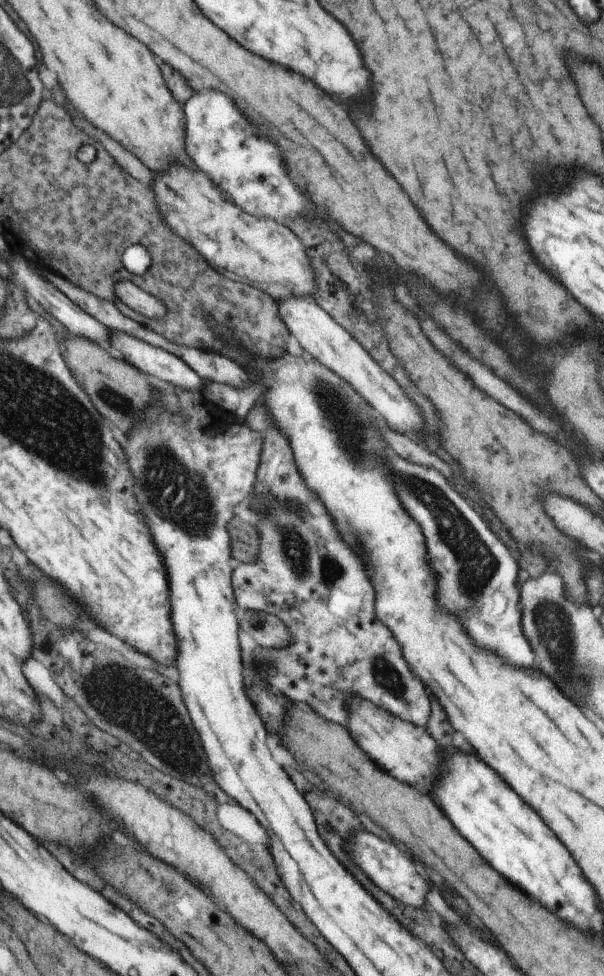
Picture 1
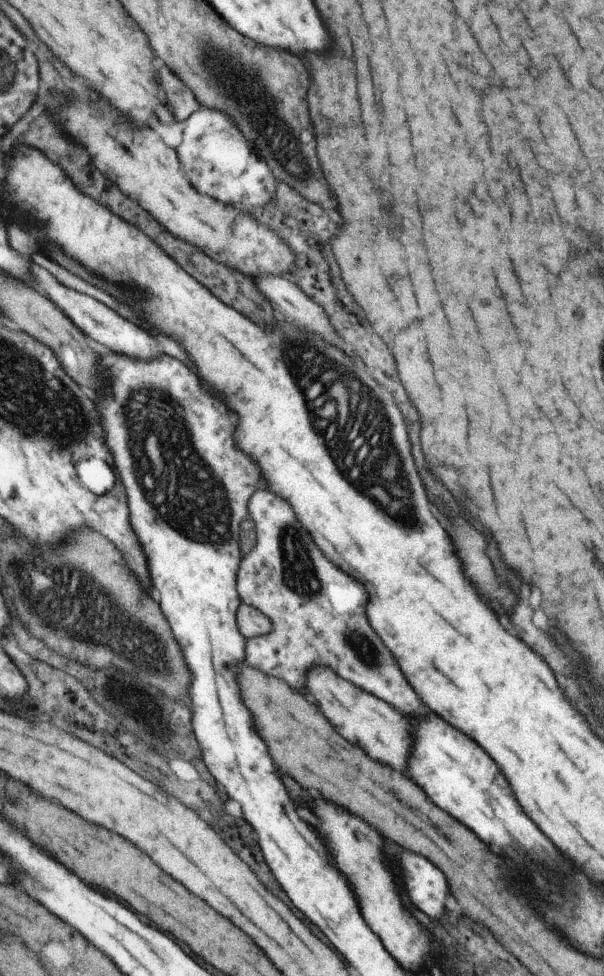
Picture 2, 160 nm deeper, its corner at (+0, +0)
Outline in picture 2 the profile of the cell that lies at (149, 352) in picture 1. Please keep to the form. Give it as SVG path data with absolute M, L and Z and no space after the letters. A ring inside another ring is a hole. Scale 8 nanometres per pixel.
M31 264L32 282L41 287L47 296L64 312L70 319L87 334L91 334L97 342L101 342L103 346L107 346L109 350L117 350L119 354L127 354L131 358L141 358L141 360L151 360L159 356L157 350L157 342L155 338L151 338L145 330L141 330L139 326L135 326L133 322L121 318L121 314L117 314L113 308L105 306L103 302L99 302L93 296L81 294L68 286L65 286L52 272L47 268L39 266L39 264Z

